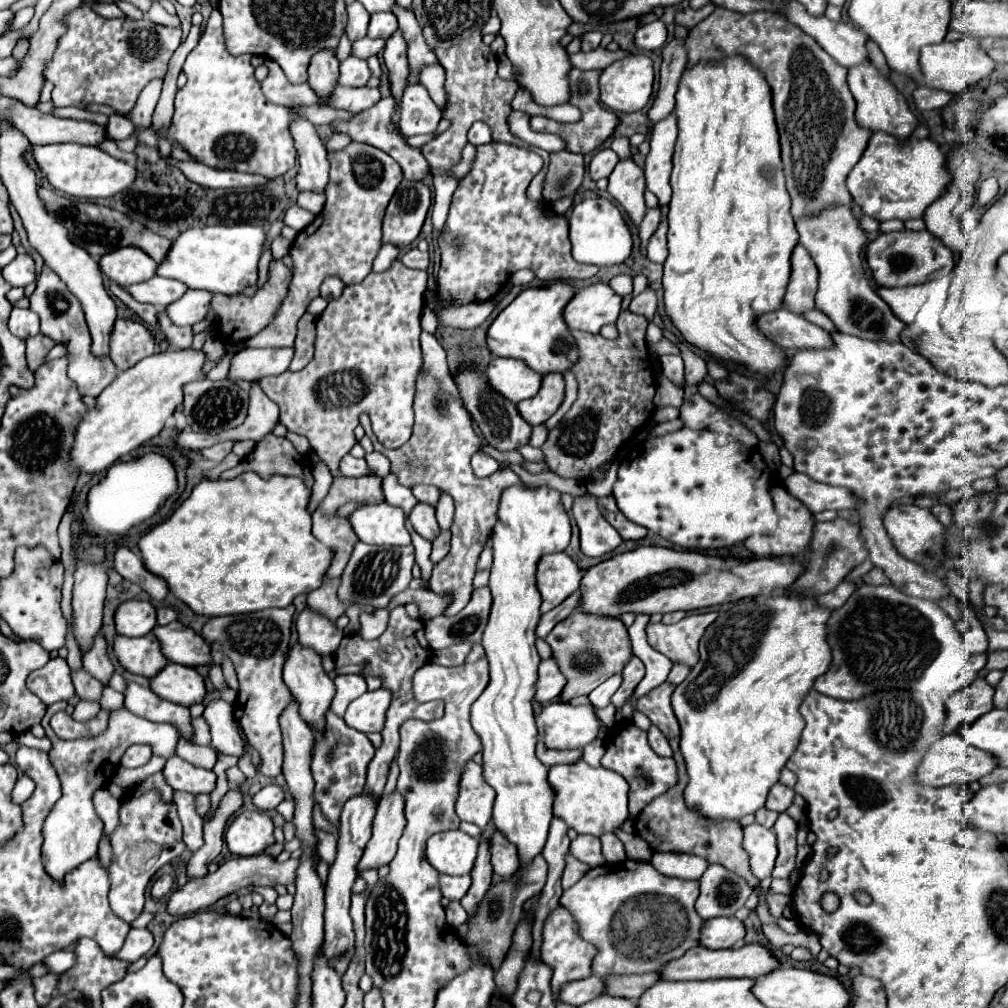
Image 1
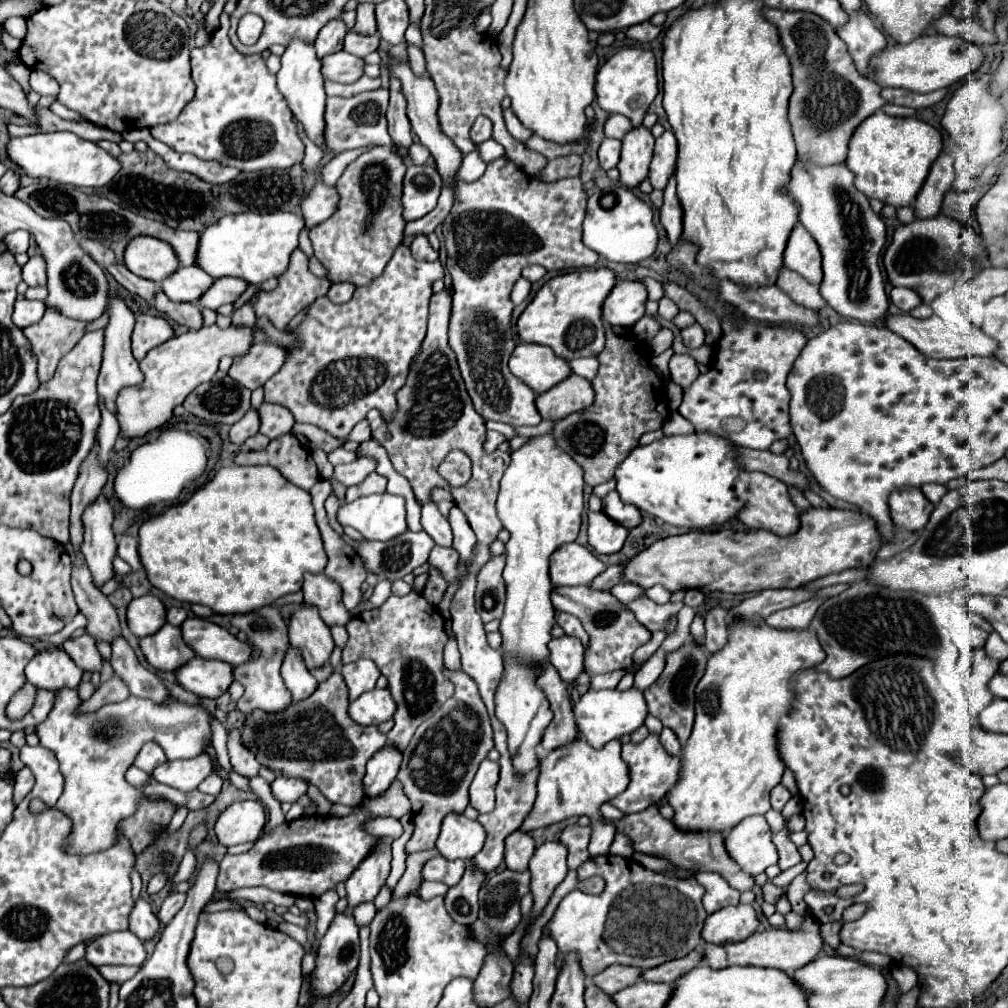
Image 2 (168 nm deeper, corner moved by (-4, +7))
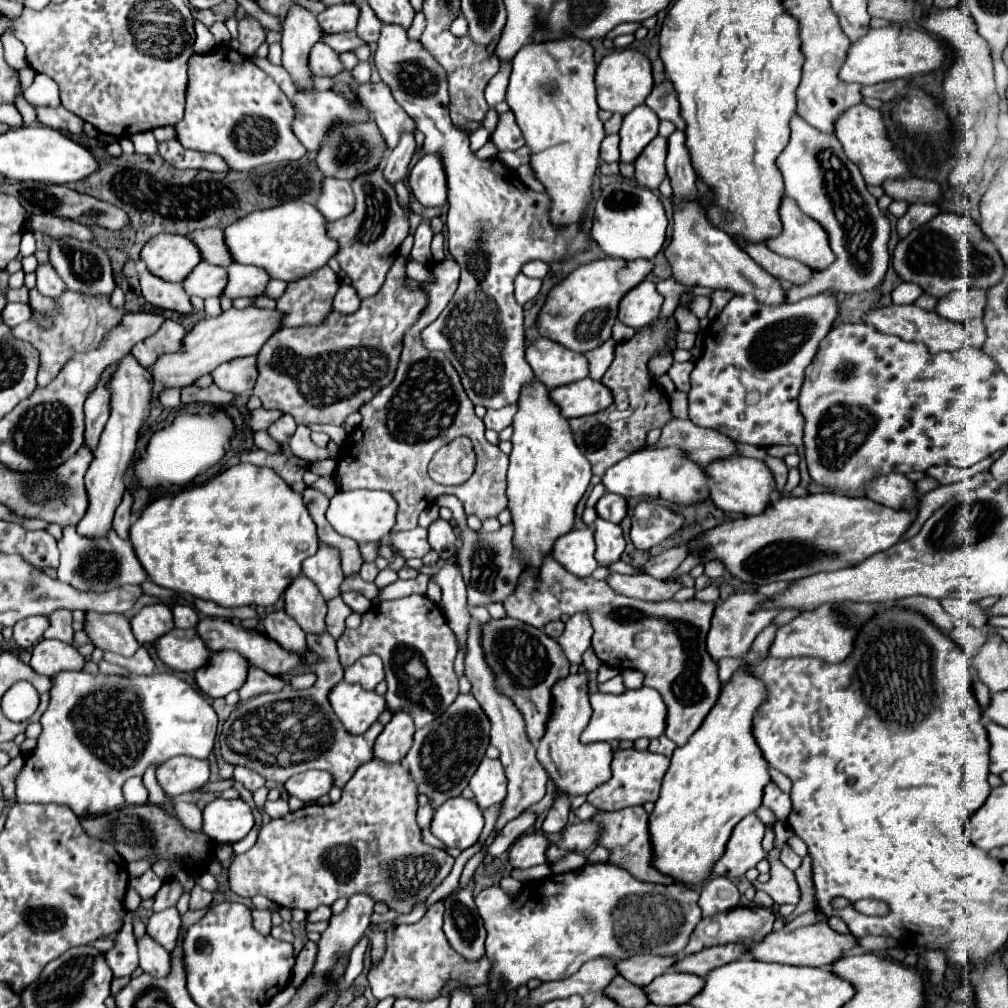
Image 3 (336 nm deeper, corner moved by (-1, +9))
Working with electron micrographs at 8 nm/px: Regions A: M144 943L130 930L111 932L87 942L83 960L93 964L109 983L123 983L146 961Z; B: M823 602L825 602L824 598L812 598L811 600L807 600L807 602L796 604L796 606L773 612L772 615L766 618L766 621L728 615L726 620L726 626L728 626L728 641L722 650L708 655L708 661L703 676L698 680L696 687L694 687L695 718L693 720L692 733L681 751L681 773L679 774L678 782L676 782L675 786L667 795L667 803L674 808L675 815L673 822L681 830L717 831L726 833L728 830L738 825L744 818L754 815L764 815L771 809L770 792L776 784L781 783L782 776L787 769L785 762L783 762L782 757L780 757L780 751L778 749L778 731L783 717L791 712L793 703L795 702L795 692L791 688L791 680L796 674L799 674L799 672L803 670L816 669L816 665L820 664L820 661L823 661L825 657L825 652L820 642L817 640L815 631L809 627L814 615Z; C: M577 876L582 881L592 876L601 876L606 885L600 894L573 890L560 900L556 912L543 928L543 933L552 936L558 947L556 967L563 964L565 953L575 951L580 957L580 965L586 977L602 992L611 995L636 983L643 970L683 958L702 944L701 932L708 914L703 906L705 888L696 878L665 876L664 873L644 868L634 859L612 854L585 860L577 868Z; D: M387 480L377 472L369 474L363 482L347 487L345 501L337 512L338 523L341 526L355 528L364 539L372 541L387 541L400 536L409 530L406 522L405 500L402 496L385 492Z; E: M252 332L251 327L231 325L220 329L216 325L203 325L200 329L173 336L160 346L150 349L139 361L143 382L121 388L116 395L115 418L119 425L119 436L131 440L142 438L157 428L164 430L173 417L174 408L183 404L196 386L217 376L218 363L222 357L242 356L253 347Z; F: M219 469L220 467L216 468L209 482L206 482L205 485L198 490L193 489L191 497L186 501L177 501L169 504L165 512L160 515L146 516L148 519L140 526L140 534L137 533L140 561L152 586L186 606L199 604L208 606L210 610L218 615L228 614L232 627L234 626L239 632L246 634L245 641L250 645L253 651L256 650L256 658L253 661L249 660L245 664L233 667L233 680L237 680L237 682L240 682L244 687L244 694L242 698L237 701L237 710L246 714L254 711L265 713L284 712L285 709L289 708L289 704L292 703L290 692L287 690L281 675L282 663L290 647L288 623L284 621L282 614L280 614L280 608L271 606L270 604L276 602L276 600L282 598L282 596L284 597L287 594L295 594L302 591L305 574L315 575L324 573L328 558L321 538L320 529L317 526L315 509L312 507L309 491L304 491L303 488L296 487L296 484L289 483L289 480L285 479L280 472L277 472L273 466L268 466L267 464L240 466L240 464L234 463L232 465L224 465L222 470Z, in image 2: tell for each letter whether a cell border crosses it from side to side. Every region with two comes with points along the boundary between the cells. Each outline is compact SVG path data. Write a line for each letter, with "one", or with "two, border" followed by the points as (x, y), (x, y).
A: two, border (96, 967), (101, 964), (126, 964), (138, 967)
B: two, border (765, 623), (778, 628), (809, 627)
C: two, border (642, 970), (631, 965), (613, 964), (608, 965), (590, 978)
D: two, border (384, 492), (362, 495), (351, 501), (344, 502)
E: one
F: two, border (269, 605), (261, 605), (247, 612), (229, 615)

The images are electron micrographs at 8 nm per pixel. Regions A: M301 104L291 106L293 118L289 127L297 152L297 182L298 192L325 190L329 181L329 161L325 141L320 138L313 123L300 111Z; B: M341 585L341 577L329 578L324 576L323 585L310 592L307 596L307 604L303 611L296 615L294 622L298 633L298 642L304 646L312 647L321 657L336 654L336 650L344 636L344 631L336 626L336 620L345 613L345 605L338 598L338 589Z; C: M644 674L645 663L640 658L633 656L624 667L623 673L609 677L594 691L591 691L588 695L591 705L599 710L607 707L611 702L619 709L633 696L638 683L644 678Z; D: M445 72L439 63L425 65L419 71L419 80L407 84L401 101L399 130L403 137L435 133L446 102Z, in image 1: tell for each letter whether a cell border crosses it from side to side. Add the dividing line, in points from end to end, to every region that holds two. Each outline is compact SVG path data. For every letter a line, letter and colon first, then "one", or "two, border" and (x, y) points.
A: one
B: two, border (307, 604), (315, 610), (321, 611), (335, 622)
C: two, border (621, 673), (621, 682), (611, 695), (611, 701)
D: two, border (418, 81), (426, 87), (430, 97), (441, 109)

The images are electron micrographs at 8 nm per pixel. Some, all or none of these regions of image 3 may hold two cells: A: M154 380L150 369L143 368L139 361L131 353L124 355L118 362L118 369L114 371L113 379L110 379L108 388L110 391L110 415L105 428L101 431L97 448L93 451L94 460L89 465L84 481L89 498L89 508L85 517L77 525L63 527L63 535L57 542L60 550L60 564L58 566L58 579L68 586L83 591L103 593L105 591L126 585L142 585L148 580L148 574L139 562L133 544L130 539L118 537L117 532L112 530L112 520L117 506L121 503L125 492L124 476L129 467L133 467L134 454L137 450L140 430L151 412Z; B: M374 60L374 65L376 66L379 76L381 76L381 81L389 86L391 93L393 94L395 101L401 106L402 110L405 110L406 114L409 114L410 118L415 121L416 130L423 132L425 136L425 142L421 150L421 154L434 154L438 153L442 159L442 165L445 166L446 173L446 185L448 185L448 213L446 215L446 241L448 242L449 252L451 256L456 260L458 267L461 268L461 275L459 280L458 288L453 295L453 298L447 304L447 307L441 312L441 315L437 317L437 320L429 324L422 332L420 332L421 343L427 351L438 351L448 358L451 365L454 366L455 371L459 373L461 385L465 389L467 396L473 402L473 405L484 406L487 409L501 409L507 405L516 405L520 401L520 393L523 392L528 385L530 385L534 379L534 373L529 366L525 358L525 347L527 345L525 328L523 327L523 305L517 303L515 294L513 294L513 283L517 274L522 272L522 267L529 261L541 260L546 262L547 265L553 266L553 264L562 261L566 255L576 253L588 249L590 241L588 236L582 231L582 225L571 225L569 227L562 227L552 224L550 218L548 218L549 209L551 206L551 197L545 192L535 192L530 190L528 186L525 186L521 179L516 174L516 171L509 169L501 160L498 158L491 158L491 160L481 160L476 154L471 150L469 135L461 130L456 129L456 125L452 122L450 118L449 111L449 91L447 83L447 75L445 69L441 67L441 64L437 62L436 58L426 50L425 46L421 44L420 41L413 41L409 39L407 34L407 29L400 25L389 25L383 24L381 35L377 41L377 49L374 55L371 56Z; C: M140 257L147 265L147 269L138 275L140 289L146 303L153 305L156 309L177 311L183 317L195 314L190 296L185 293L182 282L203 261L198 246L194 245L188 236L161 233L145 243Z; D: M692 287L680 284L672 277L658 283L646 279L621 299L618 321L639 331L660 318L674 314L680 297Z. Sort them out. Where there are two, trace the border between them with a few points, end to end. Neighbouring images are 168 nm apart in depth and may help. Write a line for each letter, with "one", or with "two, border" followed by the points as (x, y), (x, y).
A: two, border (77, 525), (76, 531), (81, 536), (89, 537), (104, 535), (111, 529)
B: one
C: two, border (147, 269), (162, 279), (181, 283)
D: two, border (656, 283), (656, 290), (663, 297), (660, 317)

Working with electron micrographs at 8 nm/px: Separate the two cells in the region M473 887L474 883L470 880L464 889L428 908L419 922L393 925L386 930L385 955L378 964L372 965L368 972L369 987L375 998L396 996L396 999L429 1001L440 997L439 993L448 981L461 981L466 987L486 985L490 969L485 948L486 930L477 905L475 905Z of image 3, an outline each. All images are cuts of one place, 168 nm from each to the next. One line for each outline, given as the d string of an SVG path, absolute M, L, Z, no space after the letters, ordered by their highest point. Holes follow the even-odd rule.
M474 883L444 901L443 933L451 948L468 962L478 962L486 957L486 930L475 905Z
M444 901L427 909L423 918L415 924L398 924L386 930L385 955L368 972L368 983L375 998L389 996L429 1001L440 997L439 993L448 981L457 981L469 986L484 986L487 983L490 962L483 957L478 962L468 962L457 954L443 933Z

